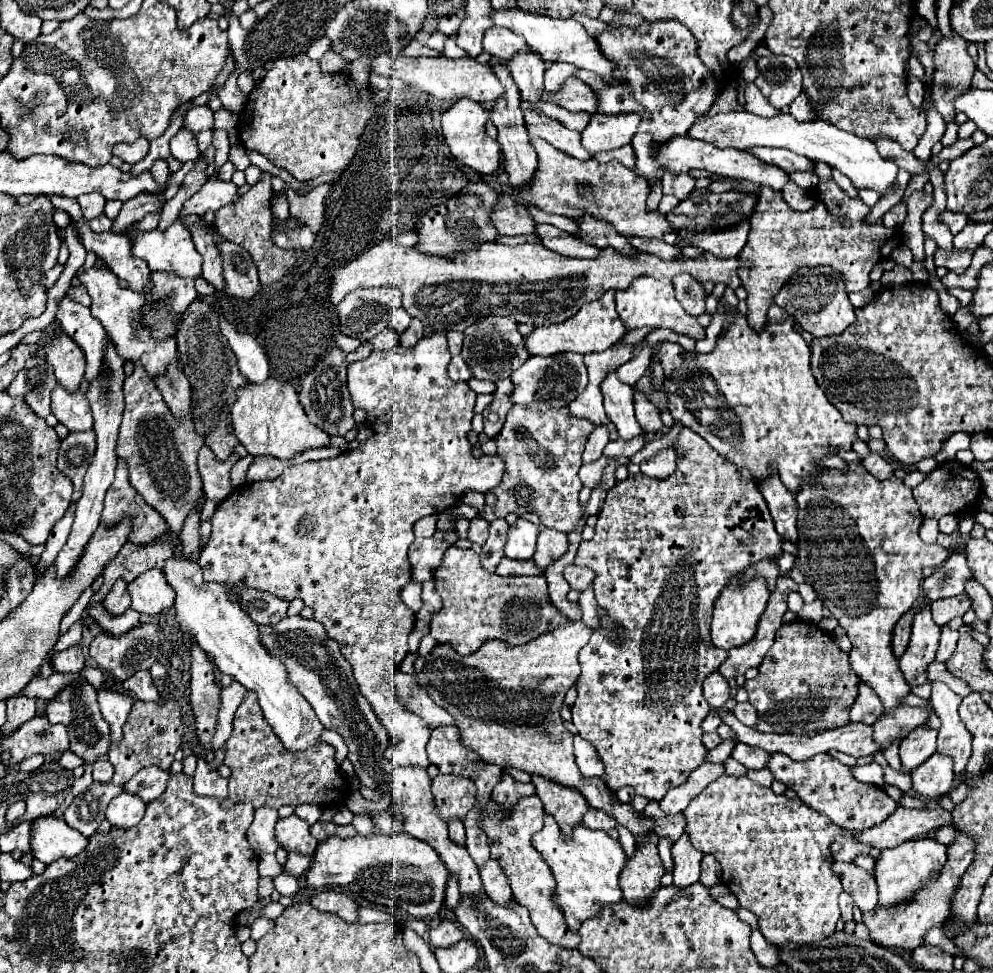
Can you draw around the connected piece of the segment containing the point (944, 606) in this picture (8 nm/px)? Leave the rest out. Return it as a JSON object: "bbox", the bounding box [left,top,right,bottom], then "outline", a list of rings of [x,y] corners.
{"bbox":[932,594,970,626],"outline":[[[958,594],[954,598],[942,598],[938,602],[932,602],[932,616],[938,626],[948,624],[956,616],[964,616],[968,610],[970,610],[968,594]]]}

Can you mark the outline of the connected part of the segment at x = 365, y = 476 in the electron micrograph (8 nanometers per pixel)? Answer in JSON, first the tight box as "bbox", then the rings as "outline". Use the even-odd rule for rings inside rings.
{"bbox":[198,334,506,894],"outline":[[[444,334],[422,338],[422,342],[410,350],[396,344],[392,350],[374,350],[366,360],[352,362],[348,366],[348,392],[354,408],[366,412],[366,426],[372,434],[362,440],[356,450],[342,452],[336,458],[290,466],[276,480],[244,482],[248,486],[236,488],[226,502],[218,504],[212,516],[210,544],[200,552],[198,564],[204,570],[206,582],[266,590],[286,600],[302,598],[304,604],[314,610],[314,620],[326,628],[326,634],[338,642],[342,656],[352,664],[360,692],[370,702],[378,722],[386,728],[388,738],[398,740],[391,758],[390,793],[394,814],[406,820],[408,834],[430,844],[440,854],[442,862],[458,878],[460,894],[482,894],[484,886],[474,860],[466,854],[464,846],[456,846],[448,838],[448,828],[438,818],[432,802],[430,776],[426,774],[430,764],[426,756],[430,728],[418,716],[404,710],[392,682],[396,668],[408,654],[408,634],[416,618],[400,600],[402,588],[412,578],[408,548],[414,542],[414,522],[422,516],[452,508],[466,490],[488,494],[502,482],[506,468],[496,454],[482,458],[472,456],[466,434],[472,430],[470,420],[474,416],[476,392],[470,390],[466,382],[448,378],[448,362],[450,352]]]}

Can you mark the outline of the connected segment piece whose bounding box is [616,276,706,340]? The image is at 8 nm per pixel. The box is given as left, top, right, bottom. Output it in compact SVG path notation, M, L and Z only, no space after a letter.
M636 278L628 290L618 290L616 292L616 310L622 318L622 322L627 330L636 328L670 328L678 334L686 334L692 340L702 340L704 328L696 322L694 316L688 316L680 302L674 296L674 286L670 280L654 280L654 278Z

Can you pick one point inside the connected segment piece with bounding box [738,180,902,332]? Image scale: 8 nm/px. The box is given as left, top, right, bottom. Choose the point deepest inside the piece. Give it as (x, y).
(781, 240)

